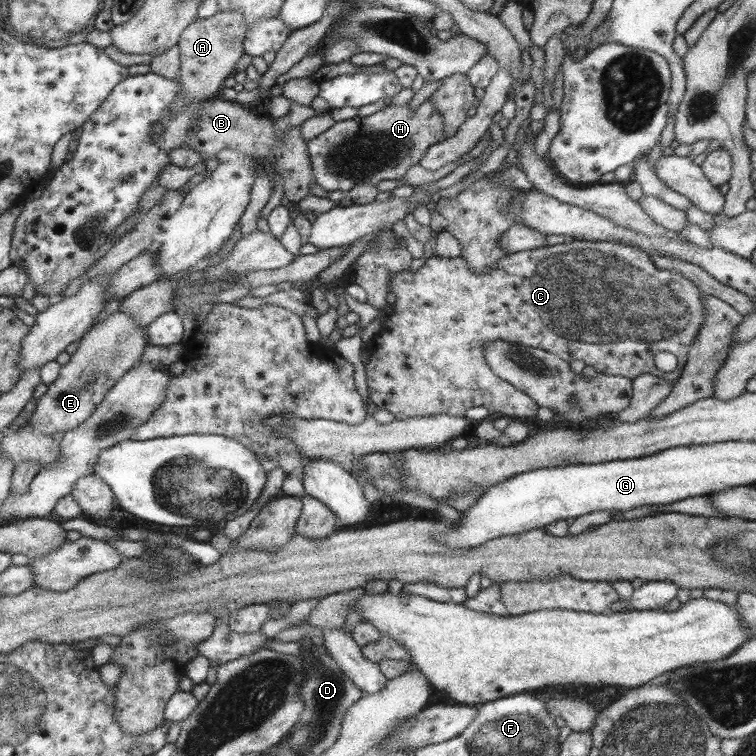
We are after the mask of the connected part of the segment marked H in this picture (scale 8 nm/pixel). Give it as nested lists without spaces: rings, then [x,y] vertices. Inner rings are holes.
[[[430,99],[425,100],[415,109],[405,105],[388,105],[373,115],[362,117],[357,115],[352,119],[335,122],[326,132],[320,133],[312,140],[307,141],[312,168],[314,168],[314,179],[326,190],[352,190],[360,184],[371,184],[377,186],[382,180],[402,179],[406,172],[423,161],[423,156],[428,152],[430,146],[439,143],[445,138],[445,126],[443,115],[435,107]]]

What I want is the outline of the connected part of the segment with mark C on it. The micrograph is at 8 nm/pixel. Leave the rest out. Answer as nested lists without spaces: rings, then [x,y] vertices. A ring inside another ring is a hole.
[[[574,239],[562,244],[544,245],[532,250],[523,250],[508,253],[503,260],[496,264],[494,269],[487,273],[477,273],[460,257],[444,258],[433,254],[423,266],[414,271],[400,271],[392,274],[391,291],[395,298],[391,313],[388,313],[374,339],[374,350],[370,352],[369,362],[365,364],[366,379],[369,389],[369,397],[378,409],[387,410],[397,420],[406,420],[412,417],[432,417],[437,415],[449,415],[465,420],[466,411],[470,408],[483,406],[488,412],[502,413],[506,417],[521,420],[534,420],[537,418],[539,404],[531,398],[527,392],[512,386],[504,378],[496,375],[492,368],[488,367],[487,356],[483,354],[483,346],[492,340],[505,340],[511,343],[520,343],[529,347],[550,351],[562,360],[571,363],[582,360],[587,366],[592,366],[597,373],[615,375],[618,377],[635,380],[642,374],[658,375],[659,378],[675,382],[683,374],[687,365],[687,354],[698,337],[699,330],[703,326],[703,292],[687,278],[684,278],[677,270],[660,270],[654,266],[651,258],[644,249],[622,244],[616,241],[586,241]],[[658,352],[671,352],[678,359],[678,368],[674,372],[664,373],[655,366],[654,355]]]

